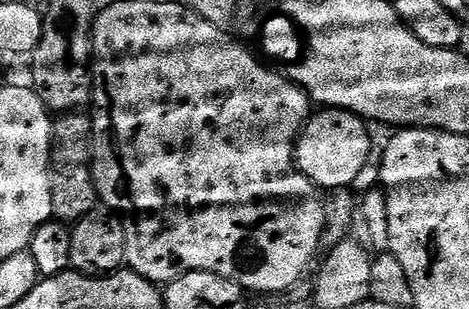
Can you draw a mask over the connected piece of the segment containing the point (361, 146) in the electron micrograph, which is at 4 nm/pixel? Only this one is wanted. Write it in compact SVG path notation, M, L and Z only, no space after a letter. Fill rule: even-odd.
M342 108L320 110L304 125L303 132L296 142L296 165L306 178L310 178L317 189L335 190L347 188L366 165L367 156L374 150L368 137L369 125L352 112ZM368 127L368 128L367 128Z

